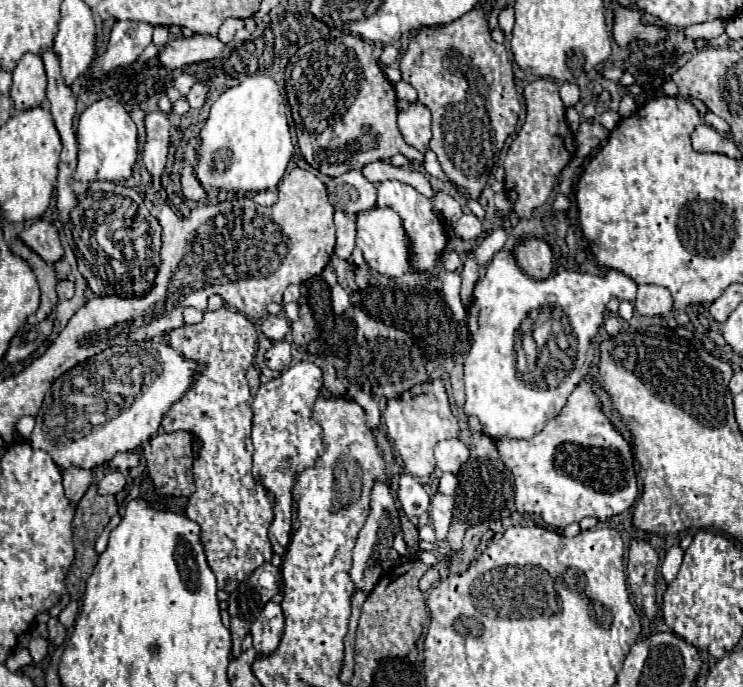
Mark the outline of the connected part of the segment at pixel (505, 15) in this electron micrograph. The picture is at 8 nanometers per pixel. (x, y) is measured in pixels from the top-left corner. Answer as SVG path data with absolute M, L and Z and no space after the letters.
M507 5L507 7L503 7L503 11L499 13L499 27L503 29L505 35L509 35L513 29L513 7L511 5Z

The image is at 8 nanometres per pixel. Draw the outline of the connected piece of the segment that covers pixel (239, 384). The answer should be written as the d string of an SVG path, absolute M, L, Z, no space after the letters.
M221 307L217 311L205 311L203 321L197 325L173 329L167 341L185 357L203 361L205 365L199 381L195 381L163 419L163 429L169 433L173 419L173 431L189 431L201 439L199 459L193 463L197 489L189 497L185 515L201 527L203 551L217 577L217 587L233 591L251 569L271 561L273 555L267 531L273 521L275 499L251 475L253 397L245 381L245 369L253 363L257 351L257 331L245 315Z

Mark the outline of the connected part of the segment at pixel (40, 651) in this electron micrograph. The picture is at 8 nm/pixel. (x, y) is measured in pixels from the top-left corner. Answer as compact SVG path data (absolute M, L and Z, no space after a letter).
M31 637L31 641L29 641L27 649L29 649L29 653L31 653L33 661L35 661L35 663L39 663L39 661L47 655L49 641L47 641L47 639L43 639L43 637Z

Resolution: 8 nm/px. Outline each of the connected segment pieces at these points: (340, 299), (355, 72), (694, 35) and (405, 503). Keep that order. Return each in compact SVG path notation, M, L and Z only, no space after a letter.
M341 285L331 287L331 305L333 305L333 313L335 315L343 315L351 307L349 293Z
M355 35L319 39L303 45L285 67L287 99L295 119L295 131L305 161L327 177L339 177L351 169L361 171L373 161L385 161L401 153L409 159L421 159L421 153L409 147L397 129L397 97L393 83L385 77L373 59L373 47Z
M715 19L715 21L707 21L707 23L699 23L699 25L689 25L683 29L683 33L687 39L693 39L693 41L697 41L697 39L709 41L709 39L719 37L725 31L723 25L725 25L725 21Z
M403 473L399 477L397 499L399 499L401 509L407 517L421 517L429 509L429 495L425 493L419 479L409 475L409 473Z

